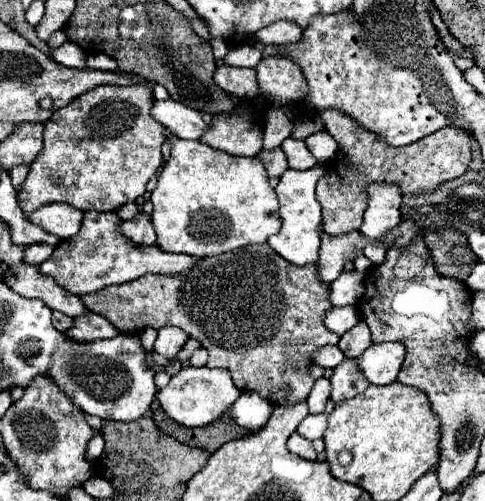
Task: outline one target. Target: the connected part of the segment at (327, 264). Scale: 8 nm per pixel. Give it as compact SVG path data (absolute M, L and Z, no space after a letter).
M349 231L343 235L323 235L321 249L319 249L319 261L317 277L323 283L333 283L343 271L345 263L357 259L363 255L363 249L367 245L367 237L361 231Z

